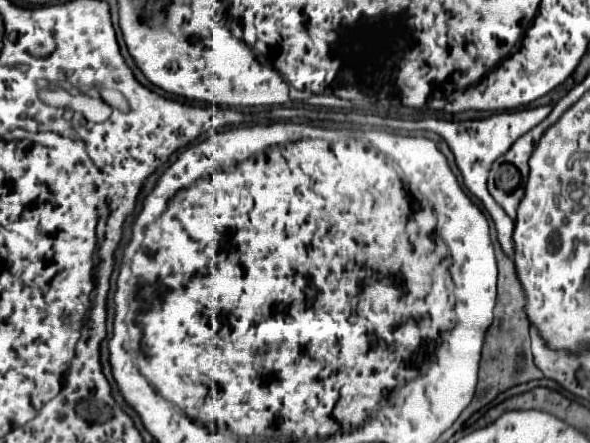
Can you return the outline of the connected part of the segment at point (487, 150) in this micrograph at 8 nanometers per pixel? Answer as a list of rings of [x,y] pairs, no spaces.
[[[537,106],[529,108],[529,110],[515,110],[515,111],[503,111],[499,114],[493,114],[489,118],[483,118],[483,120],[465,120],[465,122],[445,122],[445,120],[419,120],[419,122],[403,122],[403,120],[389,120],[389,118],[377,118],[377,116],[365,116],[363,120],[367,120],[367,124],[371,124],[369,120],[375,118],[377,124],[383,124],[383,126],[389,126],[389,128],[403,128],[403,130],[431,130],[435,134],[439,134],[447,146],[451,148],[453,156],[455,156],[455,164],[463,176],[463,184],[465,188],[477,196],[483,206],[487,208],[487,212],[491,214],[493,222],[495,222],[495,230],[497,230],[497,240],[501,244],[501,250],[505,252],[505,256],[513,258],[513,222],[511,218],[497,206],[497,202],[491,198],[491,194],[485,190],[485,182],[487,182],[487,176],[489,176],[489,170],[491,170],[491,164],[503,156],[509,146],[519,138],[523,136],[525,132],[529,132],[533,126],[537,126],[539,122],[543,122],[551,112],[551,106]]]

